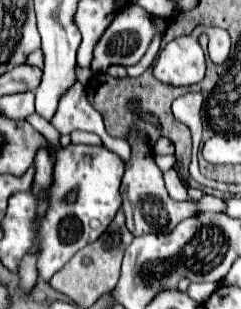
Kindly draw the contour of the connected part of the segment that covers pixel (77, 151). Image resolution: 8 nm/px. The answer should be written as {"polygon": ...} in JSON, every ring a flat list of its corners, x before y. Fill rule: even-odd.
{"polygon":[[32,113,28,121,48,139,48,145,56,151,54,183,50,189,50,207,48,207,48,215,40,221,40,229,38,229,38,235,40,235,38,277,48,281,56,271,60,271,72,259,76,251,80,251,88,243,94,243,114,219,122,203,118,187,124,173,124,163,116,153,108,151,106,147,76,145,76,143,62,147,60,133,56,131,56,127,36,113],[72,191,76,191,76,201,68,203,66,197]]}

